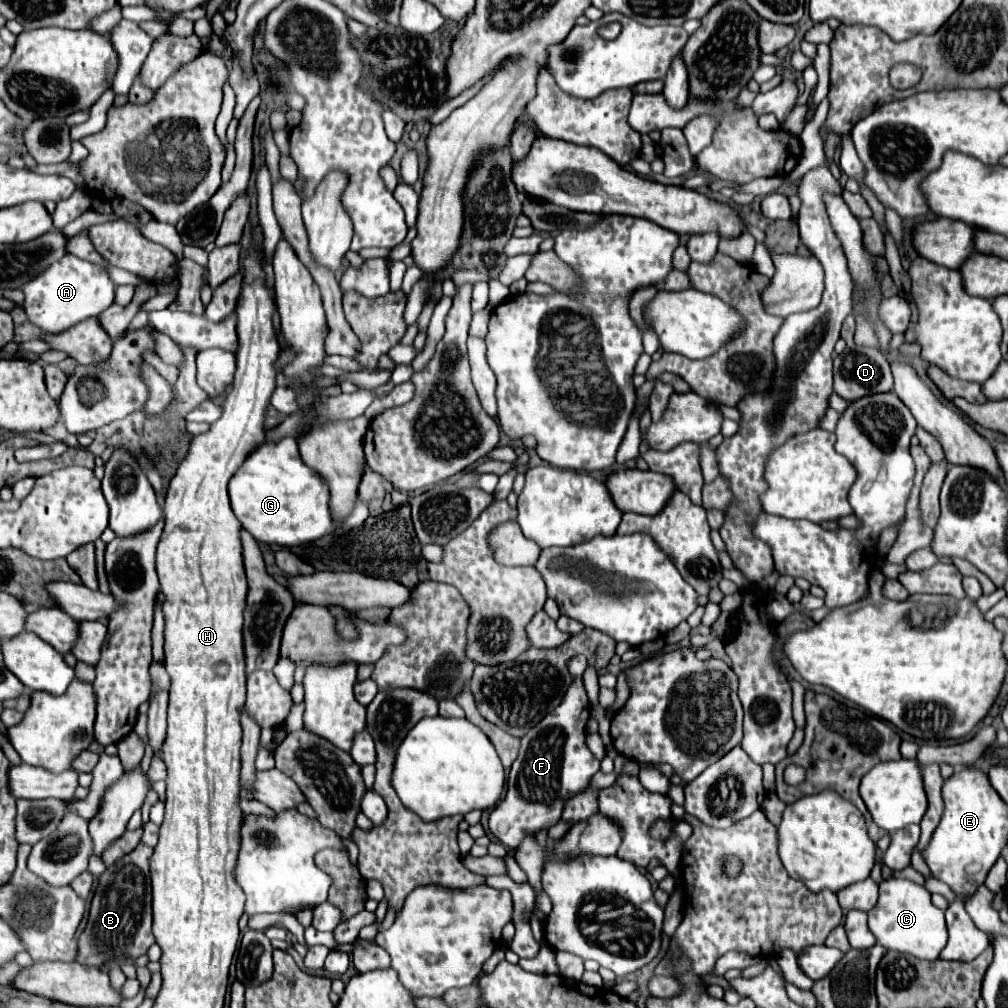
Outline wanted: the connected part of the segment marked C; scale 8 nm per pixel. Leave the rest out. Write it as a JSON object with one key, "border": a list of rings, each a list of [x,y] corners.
{"border":[[[891,878],[879,884],[879,900],[869,910],[869,930],[883,948],[921,960],[937,960],[947,944],[943,910],[931,904],[931,894],[923,886],[905,878]]]}

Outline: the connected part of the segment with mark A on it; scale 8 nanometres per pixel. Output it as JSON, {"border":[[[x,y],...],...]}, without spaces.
{"border":[[[67,254],[65,258],[61,258],[61,262],[49,266],[49,270],[25,284],[25,288],[21,290],[25,292],[23,308],[29,320],[35,322],[41,332],[47,334],[61,332],[85,318],[99,316],[115,300],[115,284],[109,278],[109,272],[103,266],[81,260],[73,254]]]}

